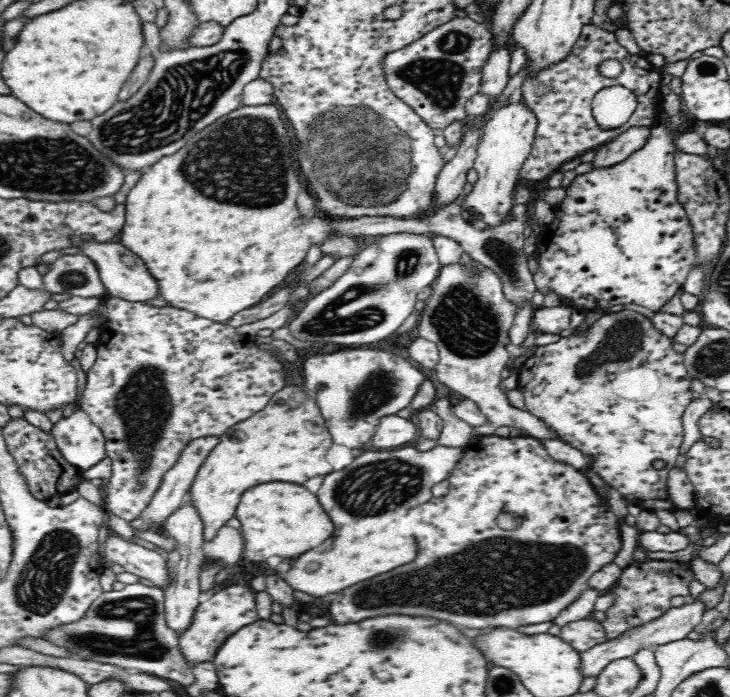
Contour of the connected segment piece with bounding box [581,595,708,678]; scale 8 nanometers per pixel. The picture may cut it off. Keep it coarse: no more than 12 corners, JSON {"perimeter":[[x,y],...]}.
{"perimeter":[[686,598],[582,652],[585,677],[620,658],[686,640],[708,605]]}

